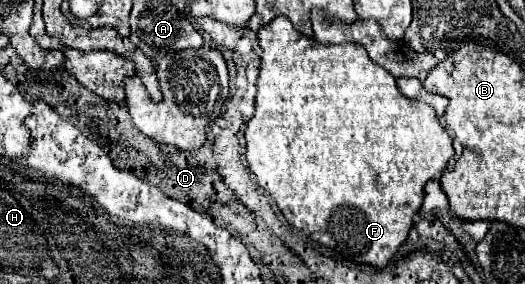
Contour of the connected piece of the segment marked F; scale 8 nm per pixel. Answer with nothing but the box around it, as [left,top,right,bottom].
[246,16,454,264]

